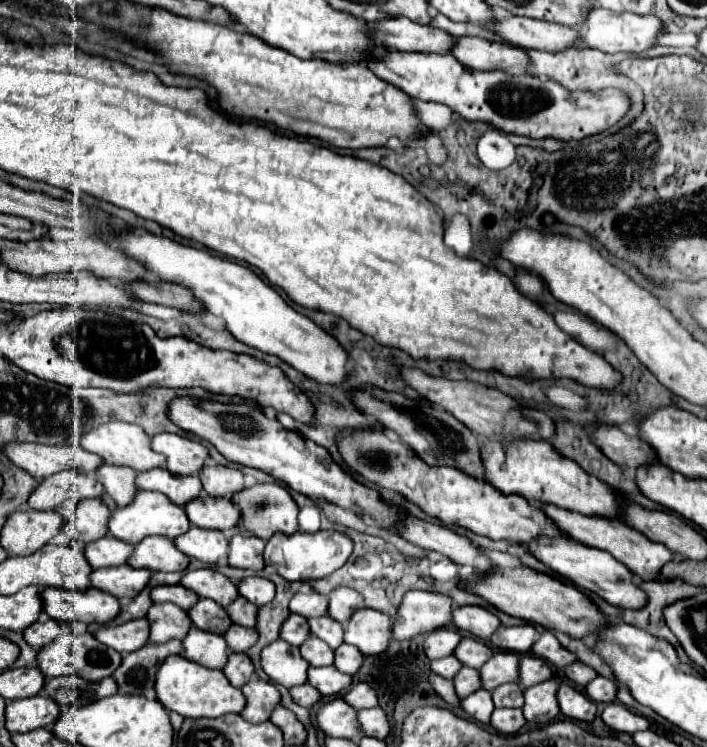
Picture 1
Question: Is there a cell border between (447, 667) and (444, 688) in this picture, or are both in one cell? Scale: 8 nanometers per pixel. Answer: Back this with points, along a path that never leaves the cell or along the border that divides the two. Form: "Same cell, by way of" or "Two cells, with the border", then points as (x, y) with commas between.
Two cells, with the border (432, 673), (438, 674), (439, 676), (443, 676), (443, 678), (448, 678), (449, 680), (453, 679)

